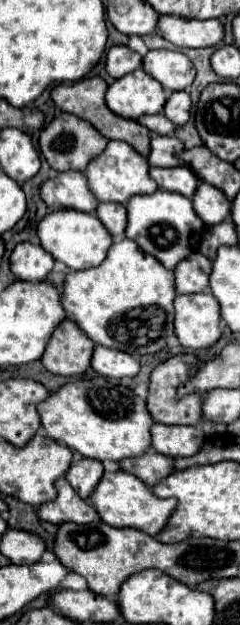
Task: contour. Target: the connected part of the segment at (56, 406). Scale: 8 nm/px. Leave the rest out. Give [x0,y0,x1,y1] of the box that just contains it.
[37,377,155,461]

